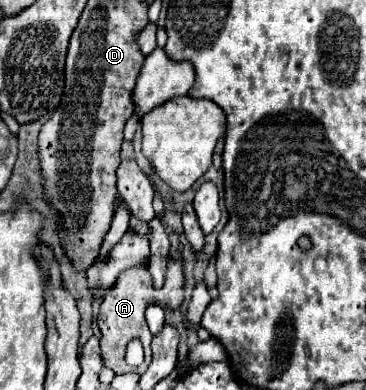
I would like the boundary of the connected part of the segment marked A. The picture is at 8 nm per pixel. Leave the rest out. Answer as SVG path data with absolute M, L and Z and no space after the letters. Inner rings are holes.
M173 254L169 256L169 264L167 264L167 276L165 276L165 284L163 288L153 288L151 282L151 272L147 266L135 266L129 268L125 272L121 272L119 280L115 282L115 286L111 290L107 290L101 310L97 314L97 326L101 330L101 356L107 368L111 368L115 374L125 374L125 372L139 372L143 374L145 368L151 362L151 332L147 328L145 322L145 308L149 304L157 304L165 310L177 310L183 304L183 292L185 292L185 272L183 272L183 264L181 260L173 258ZM129 340L139 340L143 344L143 352L145 352L145 360L141 366L131 368L125 362L125 348L129 344Z

